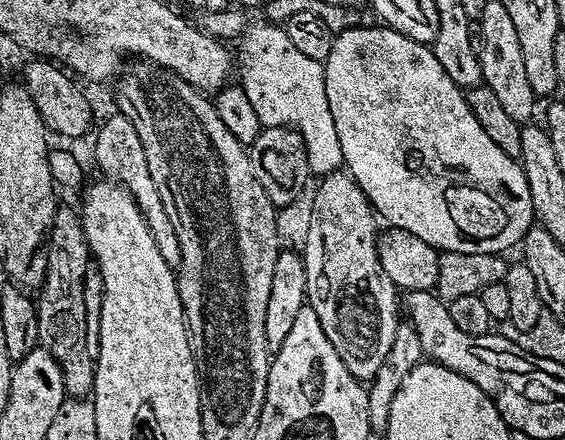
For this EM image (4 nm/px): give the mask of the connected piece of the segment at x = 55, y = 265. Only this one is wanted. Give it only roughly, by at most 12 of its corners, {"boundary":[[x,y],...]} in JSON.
{"boundary":[[61,205],[36,308],[65,395],[92,393],[100,342],[86,328],[90,251]]}

